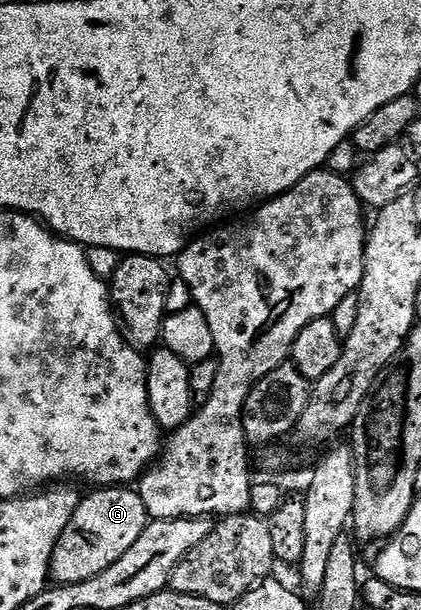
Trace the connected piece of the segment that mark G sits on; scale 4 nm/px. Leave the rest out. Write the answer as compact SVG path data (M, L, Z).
M133 486L100 487L91 492L79 502L72 521L68 521L68 529L64 529L52 553L50 577L55 584L88 581L104 573L104 569L116 565L116 561L136 545L140 533L144 533L152 521Z

